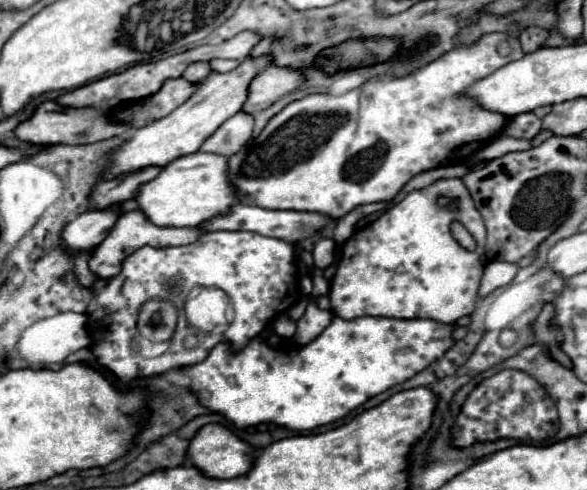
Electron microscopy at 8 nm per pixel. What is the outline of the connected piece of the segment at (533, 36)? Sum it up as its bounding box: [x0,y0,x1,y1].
[520,27,550,53]

